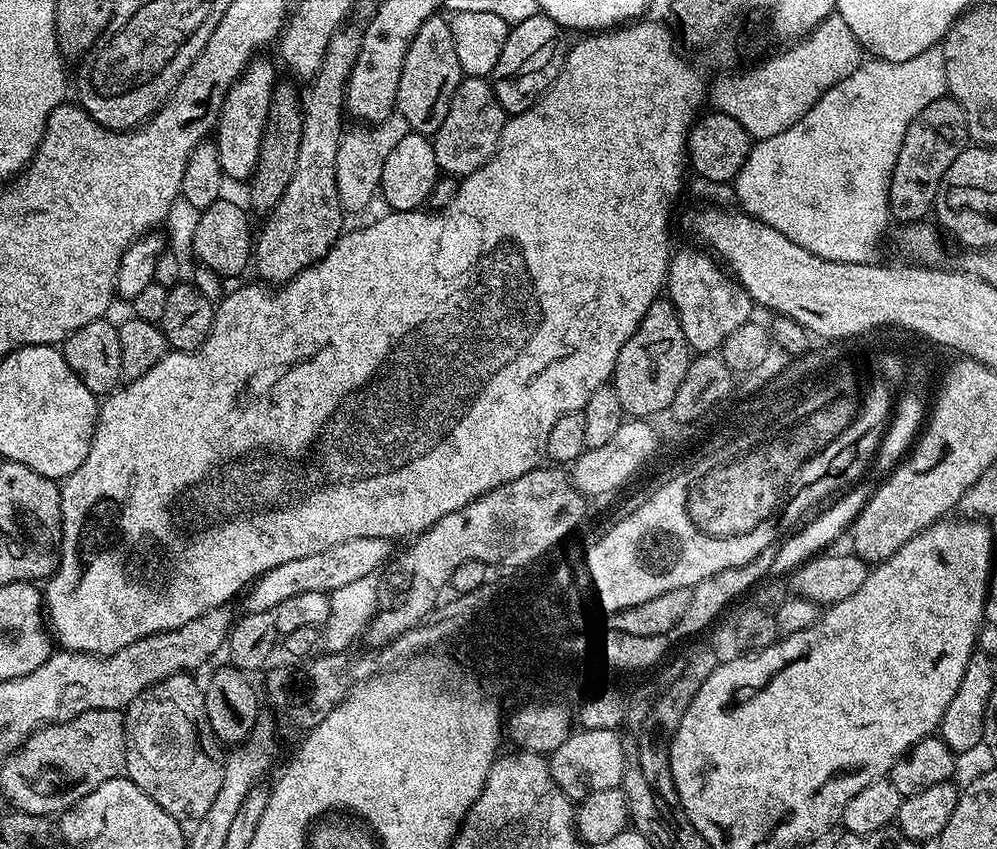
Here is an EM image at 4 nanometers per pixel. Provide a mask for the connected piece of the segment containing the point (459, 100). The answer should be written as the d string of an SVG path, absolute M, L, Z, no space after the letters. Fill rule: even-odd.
M464 76L450 102L450 110L446 114L446 118L442 118L442 126L431 137L434 146L434 158L438 162L441 173L445 176L455 176L457 178L474 174L474 170L481 168L496 153L505 119L505 110L498 102L491 83L483 76Z

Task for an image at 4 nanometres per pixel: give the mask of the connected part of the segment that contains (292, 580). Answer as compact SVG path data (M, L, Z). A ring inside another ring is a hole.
M350 538L346 542L338 542L338 546L330 546L330 550L322 550L306 558L294 558L294 562L282 562L282 566L274 566L274 570L266 570L252 581L242 596L243 611L271 613L278 602L286 602L286 598L294 598L297 594L331 594L387 565L393 555L392 548L393 541L386 538Z

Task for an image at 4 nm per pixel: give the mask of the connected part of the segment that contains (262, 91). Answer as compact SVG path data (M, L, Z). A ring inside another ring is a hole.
M253 59L243 74L233 82L224 99L214 129L214 141L221 159L221 170L229 181L247 181L256 169L258 150L262 146L264 127L268 124L268 111L272 105L272 90L278 83L277 65L268 60Z

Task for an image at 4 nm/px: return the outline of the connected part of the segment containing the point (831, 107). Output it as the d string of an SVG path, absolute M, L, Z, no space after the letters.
M937 46L930 50L922 50L922 54L909 58L907 62L886 62L879 58L865 59L852 74L842 78L836 85L832 85L813 104L813 108L806 111L802 119L790 126L788 130L777 134L772 138L757 140L752 145L750 154L737 174L734 181L736 196L740 199L739 207L756 220L766 222L766 226L774 226L778 234L786 234L790 242L798 242L810 254L818 254L818 258L826 258L830 262L846 262L847 264L871 264L877 259L876 243L884 232L884 227L890 221L890 209L888 206L888 191L890 190L890 178L894 174L894 162L898 162L898 150L902 150L902 138L906 138L906 130L910 130L910 122L930 106L930 102L945 99L948 92L946 82L946 58L943 47Z

